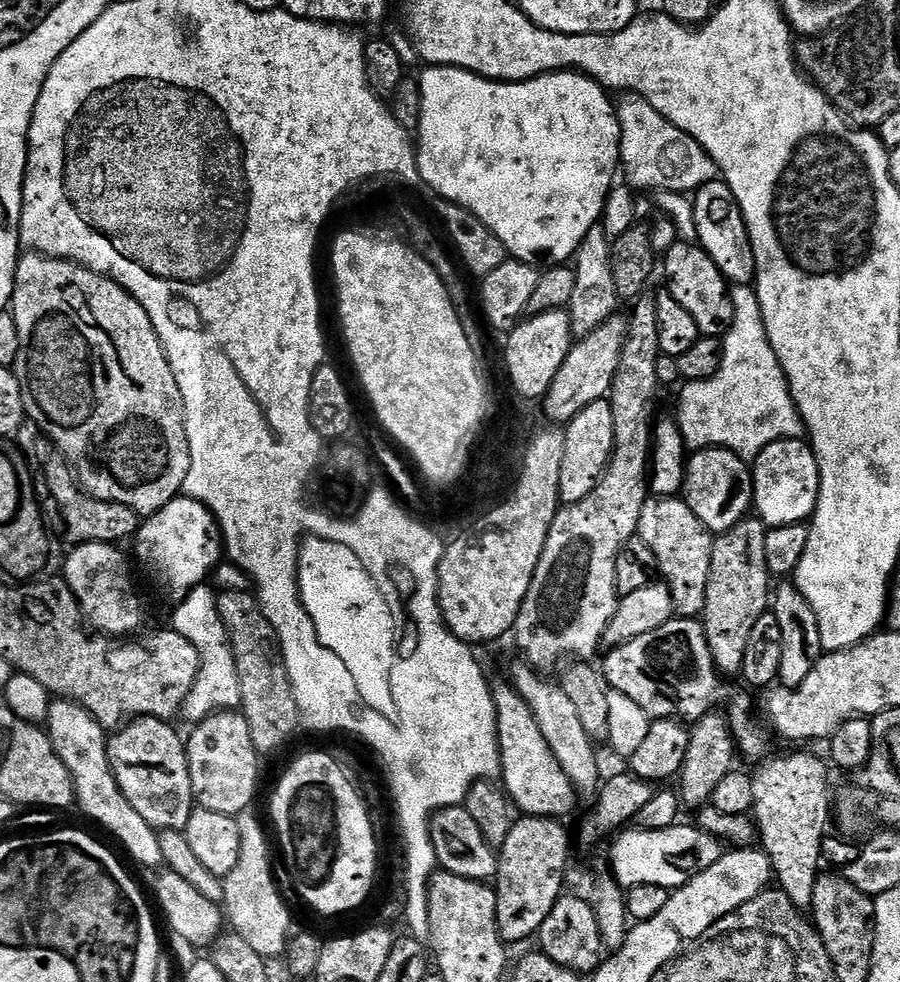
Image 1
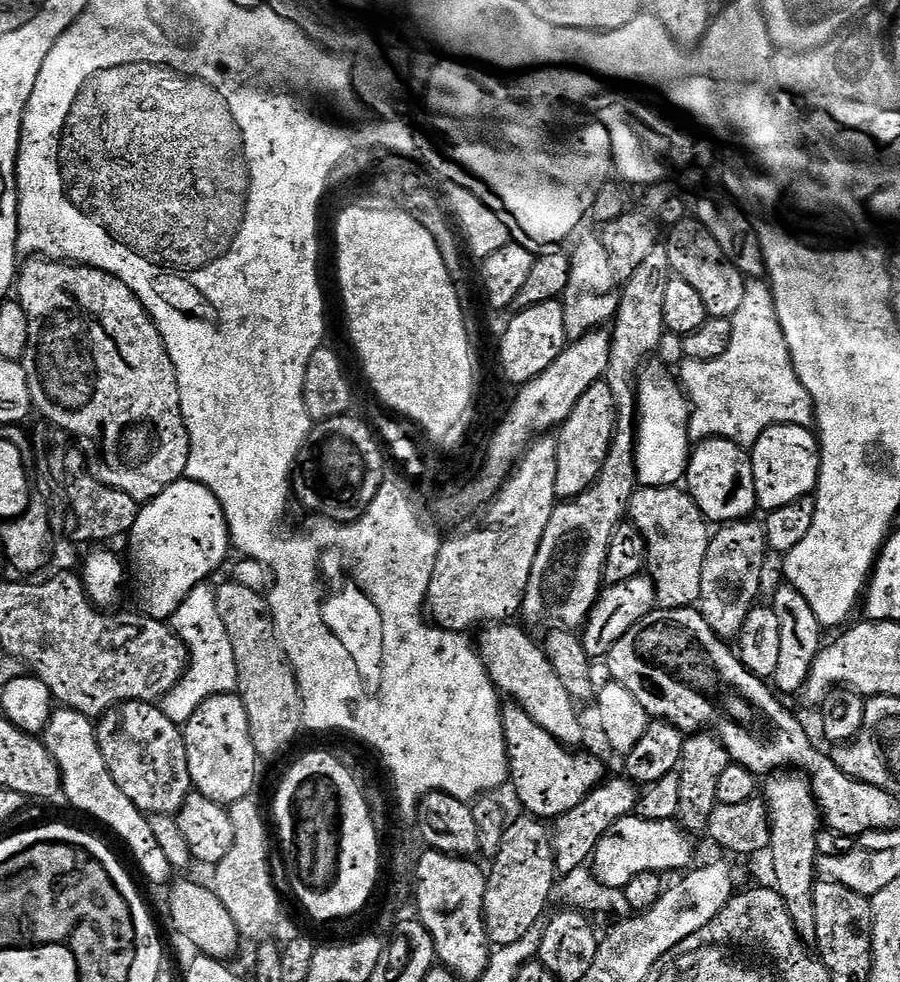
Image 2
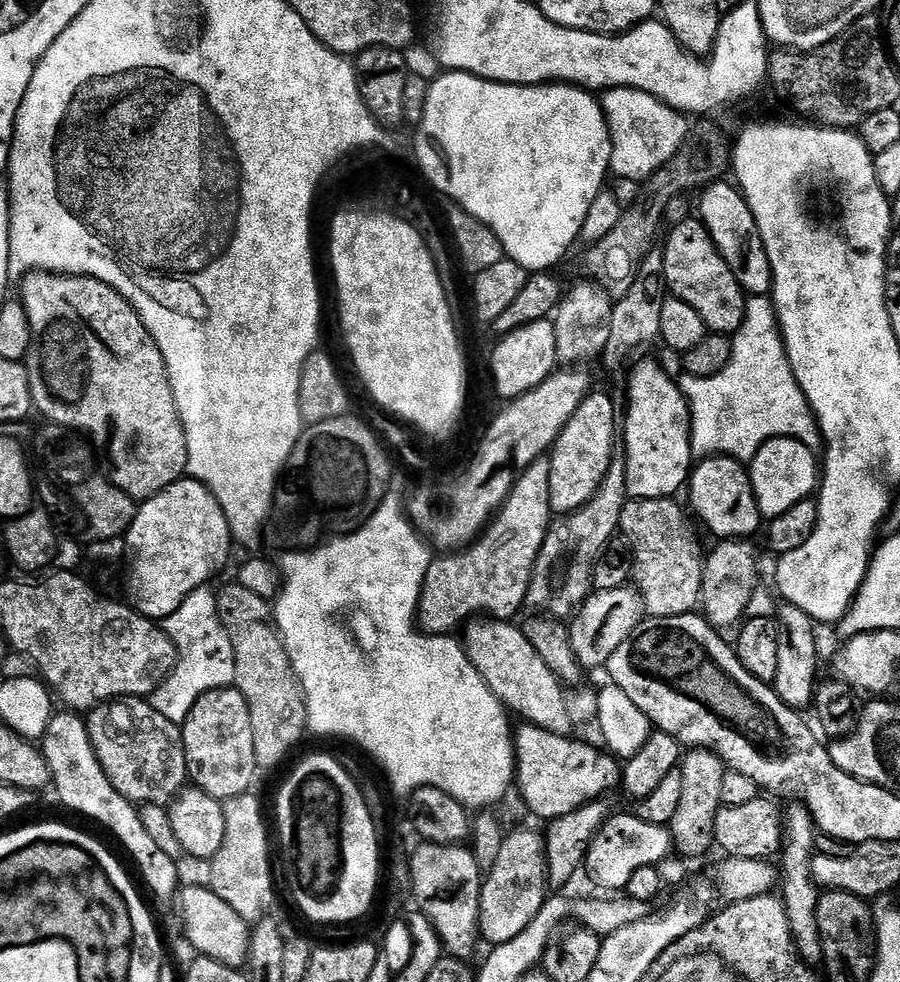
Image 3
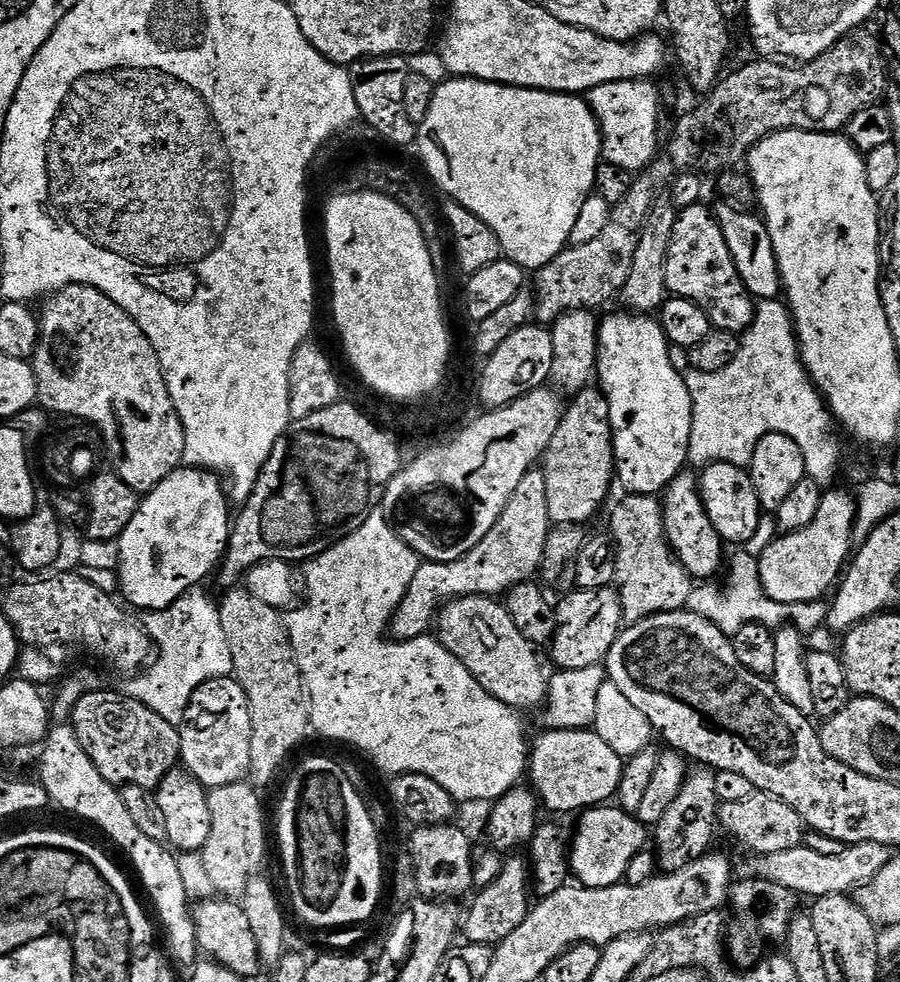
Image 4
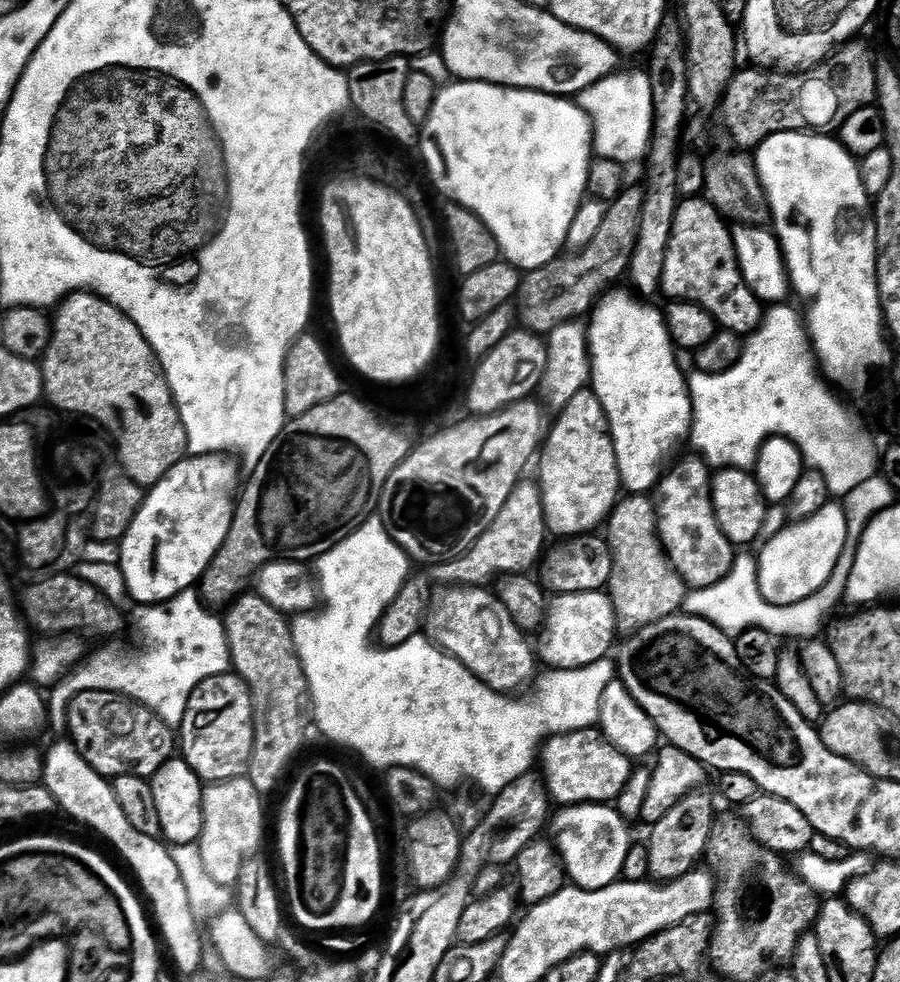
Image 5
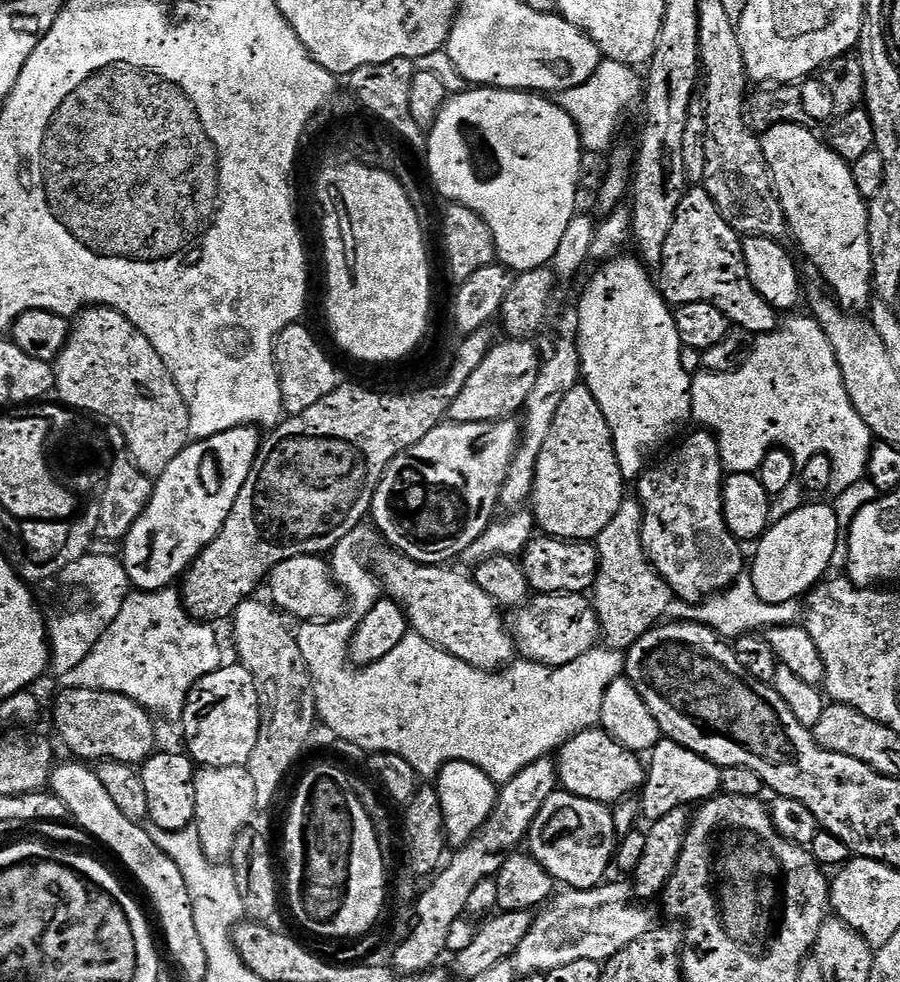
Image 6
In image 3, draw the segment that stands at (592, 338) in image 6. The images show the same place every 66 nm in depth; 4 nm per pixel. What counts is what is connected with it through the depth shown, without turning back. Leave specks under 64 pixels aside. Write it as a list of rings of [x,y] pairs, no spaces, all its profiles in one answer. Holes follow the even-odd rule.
[[[640,360],[632,368],[632,377],[628,380],[628,413],[622,416],[622,444],[628,451],[623,457],[626,470],[626,490],[634,500],[646,498],[672,498],[676,491],[683,489],[690,479],[694,467],[692,451],[692,413],[688,399],[680,391],[680,385],[675,379],[664,373],[660,364],[652,360]]]

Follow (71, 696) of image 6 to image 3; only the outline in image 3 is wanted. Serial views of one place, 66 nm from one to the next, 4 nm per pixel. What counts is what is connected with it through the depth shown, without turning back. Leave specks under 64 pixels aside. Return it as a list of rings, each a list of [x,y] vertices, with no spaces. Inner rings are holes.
[[[144,698],[110,700],[97,704],[86,716],[94,754],[108,780],[135,805],[167,805],[188,780],[181,725],[170,722]]]

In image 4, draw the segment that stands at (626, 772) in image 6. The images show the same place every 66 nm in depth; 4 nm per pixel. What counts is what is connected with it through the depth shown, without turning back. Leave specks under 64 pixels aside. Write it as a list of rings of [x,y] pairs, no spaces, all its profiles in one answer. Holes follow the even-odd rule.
[[[566,728],[547,731],[534,740],[530,748],[530,784],[541,805],[547,811],[549,808],[552,812],[575,814],[607,805],[620,788],[625,757],[610,750],[595,730]]]

